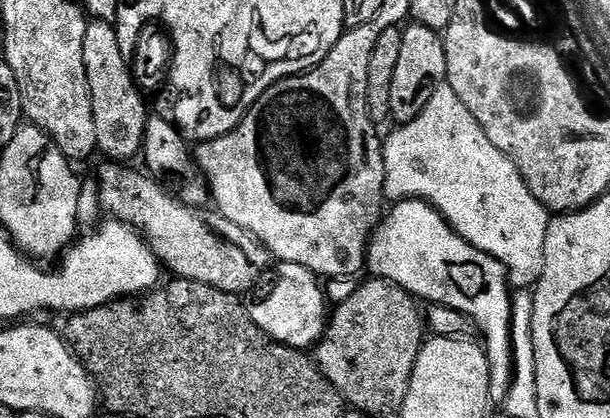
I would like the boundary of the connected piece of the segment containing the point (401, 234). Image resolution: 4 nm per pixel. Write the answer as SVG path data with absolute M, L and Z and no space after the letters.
M399 201L393 208L370 238L366 254L369 276L396 283L423 302L452 307L469 317L475 330L482 332L490 368L491 402L505 402L514 379L510 274L495 257L468 244L429 201Z

